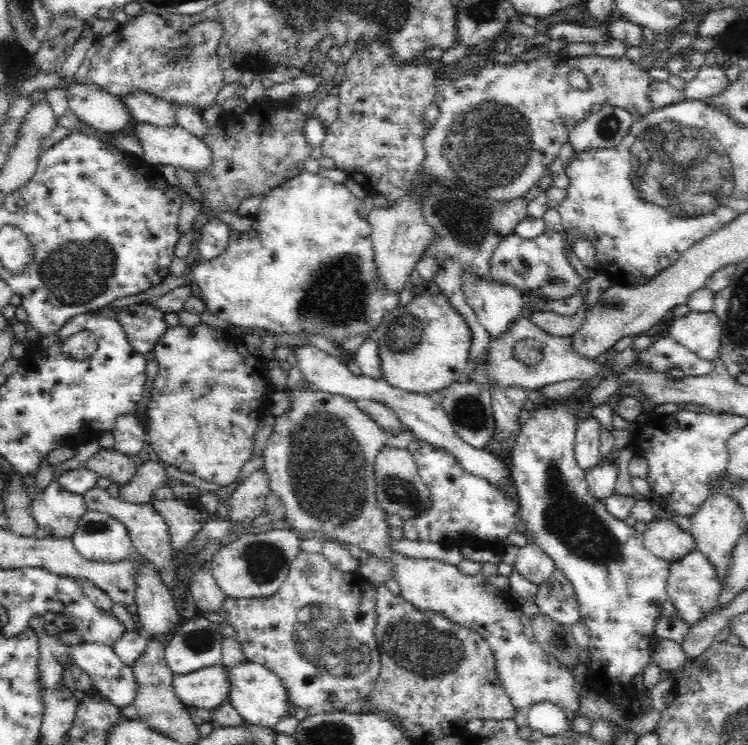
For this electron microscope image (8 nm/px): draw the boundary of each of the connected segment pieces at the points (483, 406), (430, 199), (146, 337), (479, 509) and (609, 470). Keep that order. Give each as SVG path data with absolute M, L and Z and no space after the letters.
M458 383L440 404L458 436L473 448L485 450L495 432L490 390Z
M430 185L424 202L424 217L428 224L439 233L439 239L427 248L425 254L447 256L441 271L433 278L444 296L450 297L451 304L462 312L464 320L470 324L472 342L469 352L469 364L476 364L484 356L484 346L488 344L489 332L480 325L472 307L468 306L460 288L460 272L478 272L479 276L489 277L491 258L499 242L515 232L515 226L529 217L528 201L525 197L513 200L510 204L494 204L492 199L468 195L468 192L456 190L456 187L436 187Z
M151 302L133 303L119 310L120 324L136 353L144 355L153 350L167 328L164 315Z
M422 443L413 454L424 484L431 490L431 507L415 519L403 521L399 536L419 542L446 543L455 541L457 548L480 547L499 551L502 542L516 532L516 503L488 482L475 478L446 450Z
M602 459L602 462L586 470L586 479L590 495L596 499L604 500L615 493L619 466L616 459Z

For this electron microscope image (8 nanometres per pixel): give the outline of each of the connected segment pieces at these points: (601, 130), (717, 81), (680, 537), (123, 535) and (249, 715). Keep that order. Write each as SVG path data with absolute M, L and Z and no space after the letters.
M608 101L597 106L584 120L572 124L568 132L569 142L575 154L615 147L634 122L626 109Z
M704 64L698 70L693 70L686 81L682 92L688 100L706 100L710 96L716 96L728 86L729 80L725 71L719 66Z
M658 518L647 524L643 532L644 547L653 555L669 563L678 561L696 548L693 537L671 521Z
M88 509L76 522L70 538L82 559L97 563L119 563L133 546L122 522L108 514Z
M246 661L232 668L225 667L224 672L229 683L226 700L249 724L262 724L275 728L278 721L289 714L289 700L284 686L276 674L268 670L263 663Z

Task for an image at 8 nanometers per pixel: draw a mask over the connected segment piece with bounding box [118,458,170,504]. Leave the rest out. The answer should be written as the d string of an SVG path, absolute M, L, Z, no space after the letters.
M149 458L137 467L137 472L128 485L120 487L118 497L134 504L148 503L153 499L154 491L168 487L169 480L166 470Z

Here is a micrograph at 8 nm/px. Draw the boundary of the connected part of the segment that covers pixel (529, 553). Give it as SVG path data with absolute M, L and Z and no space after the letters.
M527 544L519 550L512 567L526 577L526 580L538 586L546 583L546 580L555 572L554 561L533 544Z

